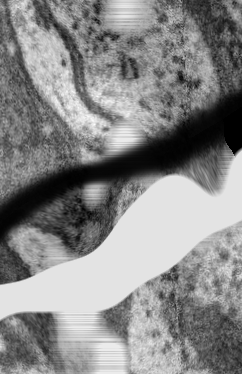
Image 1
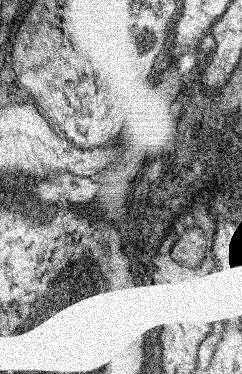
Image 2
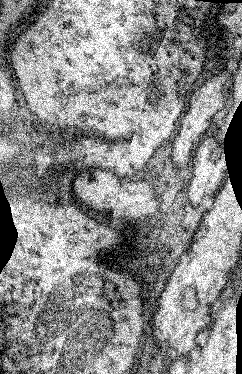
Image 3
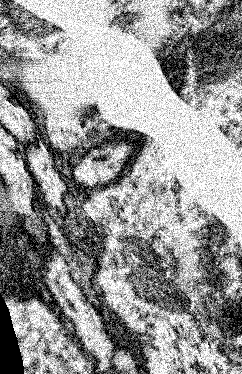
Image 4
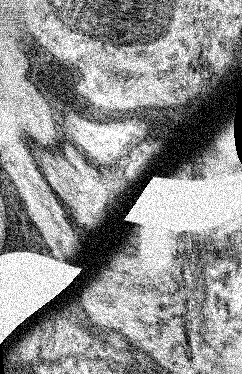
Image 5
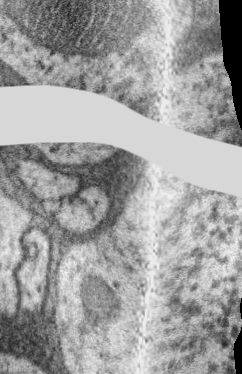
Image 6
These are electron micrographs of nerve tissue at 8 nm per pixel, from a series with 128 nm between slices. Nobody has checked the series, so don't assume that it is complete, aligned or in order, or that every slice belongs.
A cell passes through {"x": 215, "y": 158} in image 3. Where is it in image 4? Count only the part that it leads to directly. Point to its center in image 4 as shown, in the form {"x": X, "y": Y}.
{"x": 41, "y": 164}

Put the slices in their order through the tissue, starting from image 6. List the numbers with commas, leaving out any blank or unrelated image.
6, 5, 4, 3, 2, 1

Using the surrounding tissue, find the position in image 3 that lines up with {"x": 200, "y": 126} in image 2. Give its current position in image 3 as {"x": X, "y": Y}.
{"x": 204, "y": 193}

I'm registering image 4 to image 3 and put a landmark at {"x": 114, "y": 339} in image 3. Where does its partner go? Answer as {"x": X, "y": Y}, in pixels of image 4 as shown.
{"x": 142, "y": 297}

